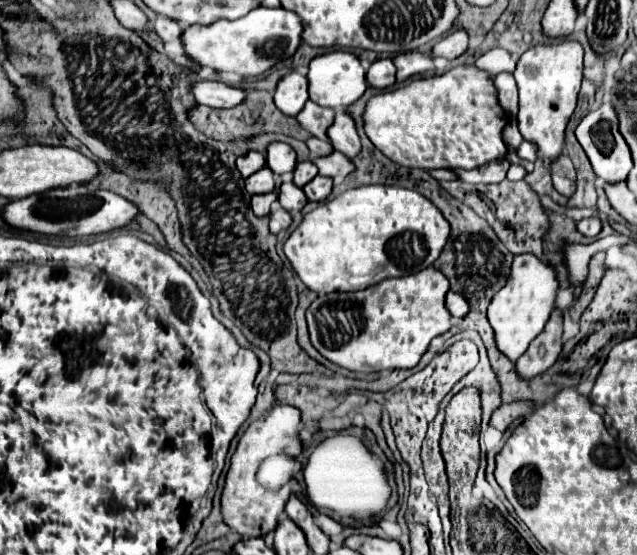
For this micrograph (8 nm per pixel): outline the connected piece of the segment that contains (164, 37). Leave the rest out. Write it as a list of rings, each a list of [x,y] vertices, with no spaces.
[[[156,18],[154,22],[150,22],[148,26],[162,42],[170,42],[170,40],[178,40],[182,34],[182,28],[178,26],[178,22],[170,20],[170,18]]]

